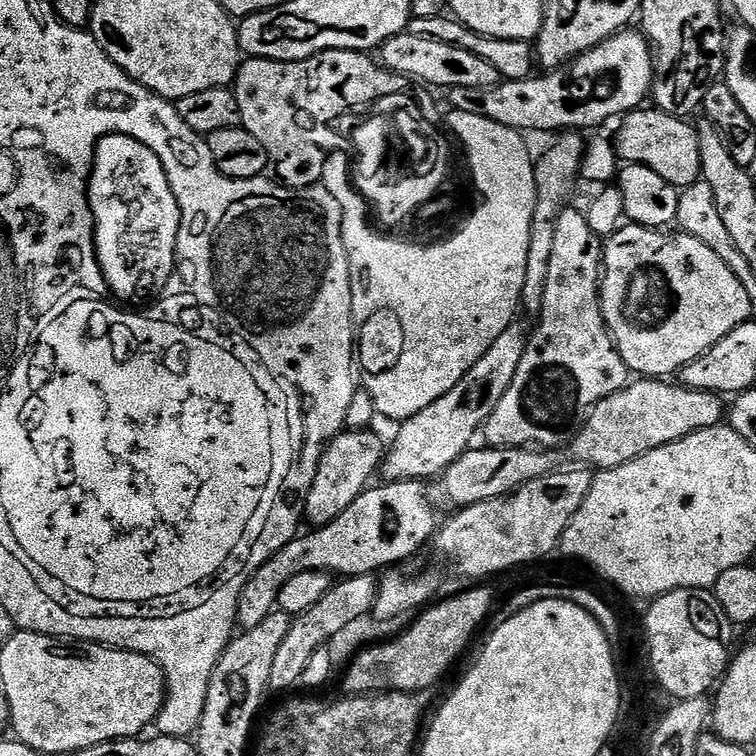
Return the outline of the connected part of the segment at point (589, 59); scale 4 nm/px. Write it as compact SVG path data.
M625 30L565 63L559 70L540 75L544 76L504 80L496 87L487 89L483 93L484 115L525 134L585 130L607 120L615 121L637 111L649 99L654 79L652 49L639 31Z

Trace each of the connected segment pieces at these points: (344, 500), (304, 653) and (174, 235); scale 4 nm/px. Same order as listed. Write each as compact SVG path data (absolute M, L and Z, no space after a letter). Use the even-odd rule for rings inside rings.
M344 430L328 441L308 493L304 495L303 519L307 523L309 520L309 525L334 522L334 518L338 518L338 514L342 514L342 510L346 510L346 506L373 483L372 475L381 471L386 451L385 441L380 441L374 433L372 430Z
M375 575L350 576L333 583L328 593L310 610L301 612L292 620L286 638L282 638L282 646L274 653L274 663L270 665L268 687L274 693L284 692L287 688L296 688L302 678L302 672L319 648L331 645L335 636L340 636L351 624L356 624L364 615L372 612L372 604L376 601L378 580ZM340 583L340 584L336 584Z
M128 135L104 136L96 143L88 204L95 218L96 257L109 291L121 301L161 295L176 268L181 210L158 156Z

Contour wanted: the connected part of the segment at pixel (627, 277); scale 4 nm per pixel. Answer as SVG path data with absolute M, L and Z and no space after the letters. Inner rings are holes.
M628 222L607 237L603 245L600 309L629 373L640 378L675 377L680 369L706 354L730 330L745 324L753 315L745 287L714 250L693 236L664 235L668 234Z

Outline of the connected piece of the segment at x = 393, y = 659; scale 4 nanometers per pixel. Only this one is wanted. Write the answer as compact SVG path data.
M472 588L435 604L425 607L401 636L362 649L348 664L348 673L344 676L344 688L348 692L345 693L366 696L435 689L435 684L447 674L448 667L467 650L472 635L483 626L492 608L492 592L488 588Z

